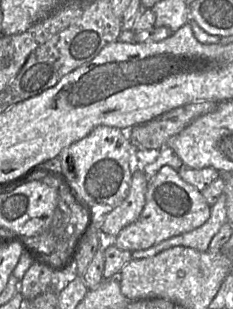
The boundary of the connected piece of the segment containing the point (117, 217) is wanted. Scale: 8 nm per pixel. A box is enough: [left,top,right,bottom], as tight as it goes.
[100,168,148,238]

